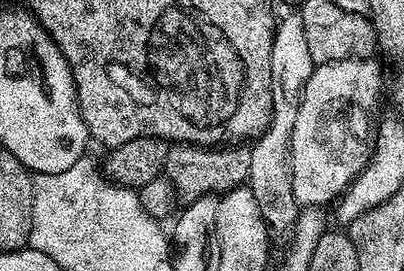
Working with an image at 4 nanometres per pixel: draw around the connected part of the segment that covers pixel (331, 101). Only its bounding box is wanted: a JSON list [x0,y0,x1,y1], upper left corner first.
[291,58,381,210]

